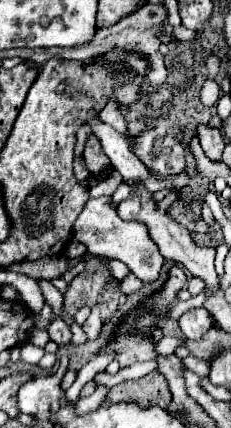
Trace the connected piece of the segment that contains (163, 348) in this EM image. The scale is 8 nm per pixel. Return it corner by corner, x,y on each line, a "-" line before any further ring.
164,336
156,343
156,352
162,355
172,354
183,343
183,339

